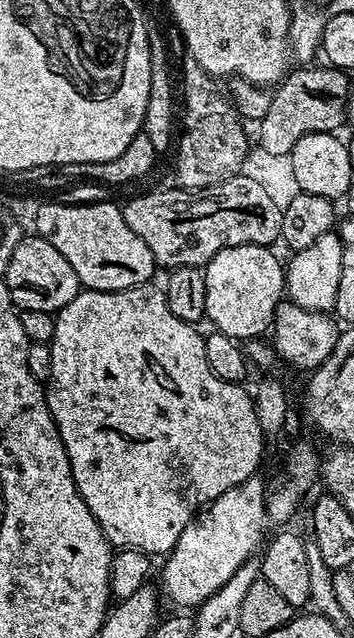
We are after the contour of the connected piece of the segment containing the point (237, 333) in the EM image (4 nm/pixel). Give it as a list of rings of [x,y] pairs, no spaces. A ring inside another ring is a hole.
[[[253,244],[227,246],[213,260],[209,260],[202,271],[205,288],[206,321],[211,321],[218,333],[236,340],[259,340],[263,333],[270,331],[275,324],[275,310],[285,298],[285,266],[274,254],[274,249]]]

